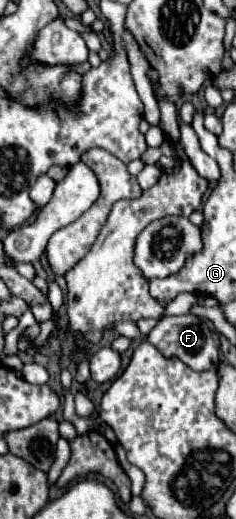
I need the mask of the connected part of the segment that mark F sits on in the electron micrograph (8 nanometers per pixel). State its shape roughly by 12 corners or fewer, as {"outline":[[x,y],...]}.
{"outline":[[166,316],[146,336],[164,358],[216,370],[220,352],[208,320]]}

